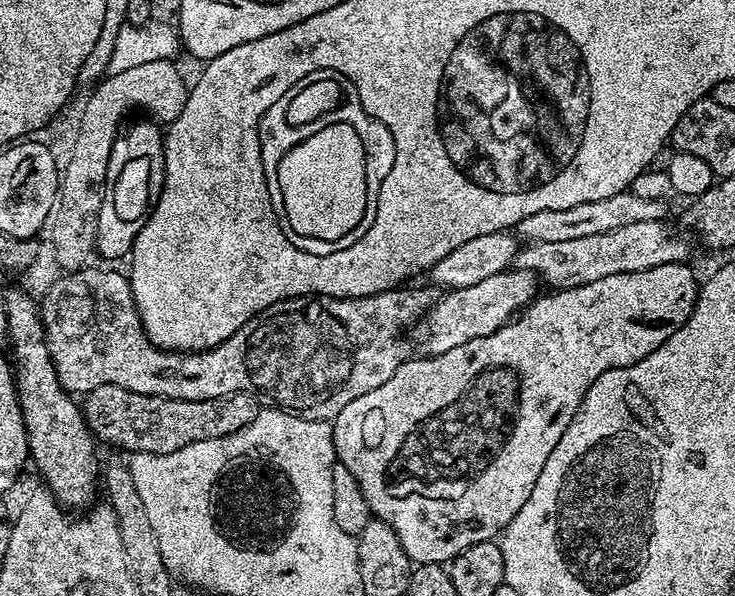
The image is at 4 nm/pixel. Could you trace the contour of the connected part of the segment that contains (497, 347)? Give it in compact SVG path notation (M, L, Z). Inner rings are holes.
M680 263L662 264L626 274L610 274L610 278L598 278L598 282L553 291L553 296L548 300L548 309L544 312L544 320L516 318L494 334L486 334L482 338L462 342L452 350L428 354L425 360L409 358L393 374L390 382L382 382L378 390L370 390L370 394L362 394L362 398L354 398L350 406L345 406L336 415L331 425L337 461L342 466L346 466L346 470L350 470L354 478L358 478L358 486L362 490L362 498L366 498L366 506L370 506L375 519L386 522L386 526L390 526L390 530L398 534L398 542L402 542L402 550L406 550L408 559L413 565L447 565L455 556L462 554L462 550L478 542L492 540L503 533L504 527L512 521L514 514L522 510L526 498L530 498L530 490L534 490L538 478L542 476L542 466L546 466L546 458L550 458L550 450L554 450L554 446L558 446L558 438L566 434L566 426L570 426L570 422L578 414L586 390L590 390L590 386L594 386L594 382L598 382L598 378L606 374L606 370L625 368L646 358L646 354L658 350L658 346L665 344L670 334L674 334L690 318L697 304L698 280L696 284L696 276L692 273L690 265Z

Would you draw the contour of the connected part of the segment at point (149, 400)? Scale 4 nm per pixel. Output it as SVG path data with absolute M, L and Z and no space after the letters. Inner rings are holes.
M103 384L83 397L82 411L88 428L101 445L113 444L124 454L170 454L174 450L182 450L182 446L222 438L250 426L262 411L262 404L255 398L252 392L235 392L205 400L179 400L138 394L122 386Z

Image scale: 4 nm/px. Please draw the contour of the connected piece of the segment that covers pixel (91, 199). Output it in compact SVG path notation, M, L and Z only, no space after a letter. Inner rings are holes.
M172 60L144 62L142 66L105 75L89 91L86 110L82 110L78 118L77 124L80 125L76 128L76 141L72 144L72 153L69 154L68 161L65 164L63 161L62 164L58 203L50 220L50 244L52 248L60 249L64 264L80 264L80 261L88 256L89 245L92 243L92 228L95 227L95 219L90 218L90 215L100 201L100 183L103 179L105 161L114 153L114 145L121 131L120 119L123 118L124 111L140 100L140 88L152 88L152 104L158 111L165 112L165 117L174 117L182 110L188 97L189 85L184 84L179 70L174 65Z

